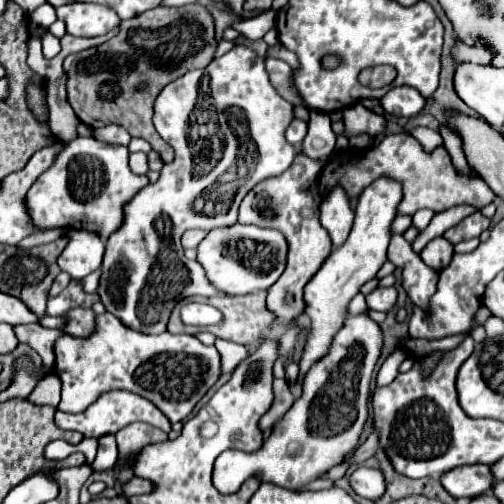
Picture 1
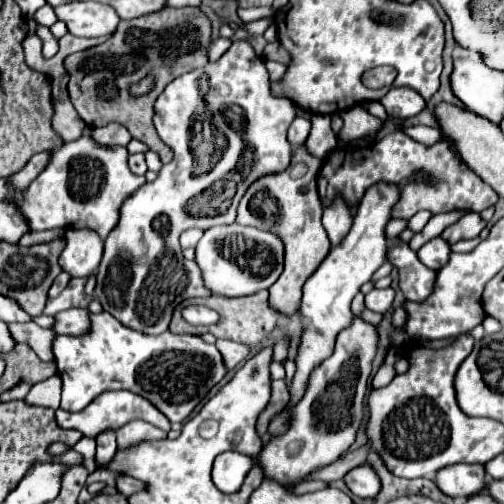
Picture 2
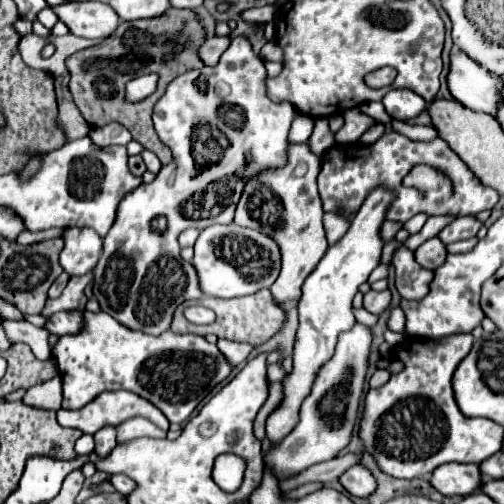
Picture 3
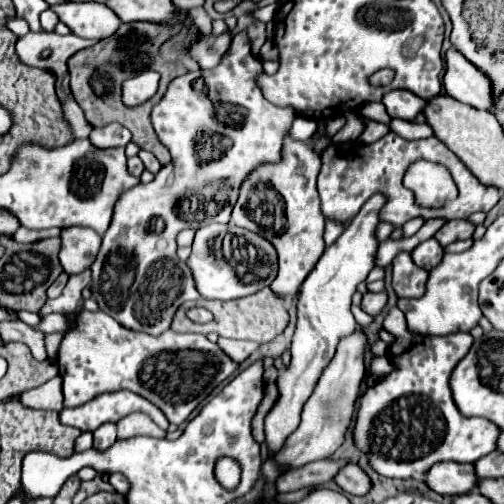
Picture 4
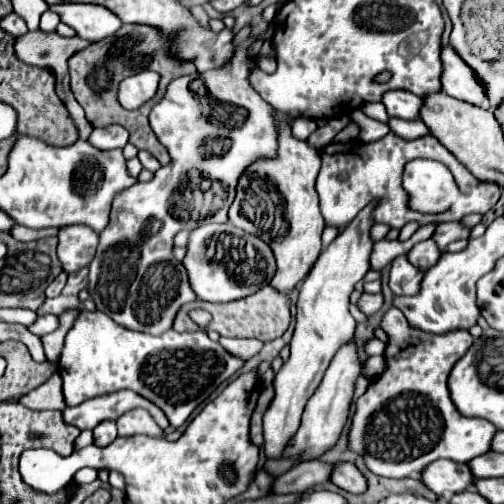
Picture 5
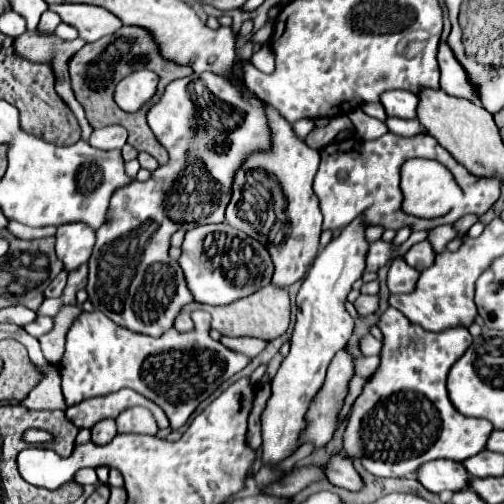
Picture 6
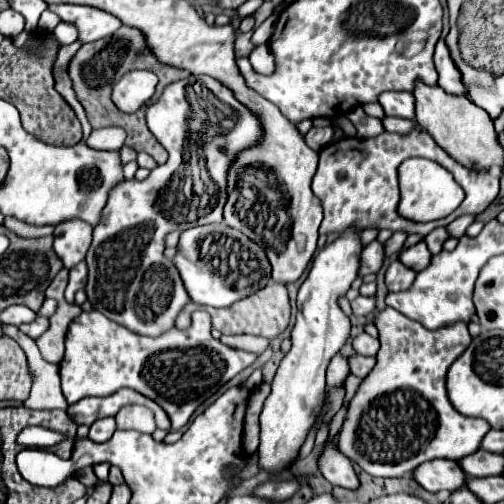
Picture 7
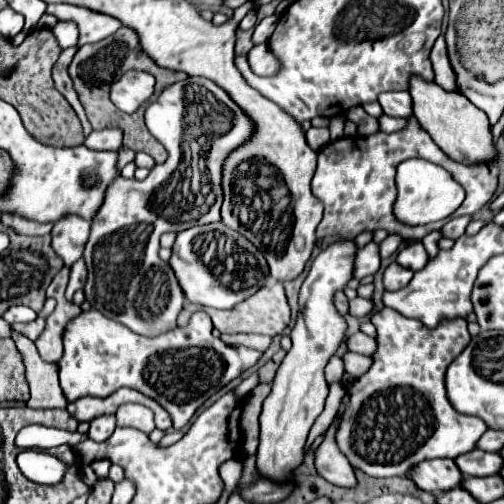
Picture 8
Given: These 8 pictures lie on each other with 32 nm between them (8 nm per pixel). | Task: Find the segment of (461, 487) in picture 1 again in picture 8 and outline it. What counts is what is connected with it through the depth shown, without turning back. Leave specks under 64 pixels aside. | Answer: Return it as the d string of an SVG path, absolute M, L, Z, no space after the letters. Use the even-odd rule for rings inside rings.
M424 460L412 468L412 480L426 492L448 492L462 486L462 472L454 460Z

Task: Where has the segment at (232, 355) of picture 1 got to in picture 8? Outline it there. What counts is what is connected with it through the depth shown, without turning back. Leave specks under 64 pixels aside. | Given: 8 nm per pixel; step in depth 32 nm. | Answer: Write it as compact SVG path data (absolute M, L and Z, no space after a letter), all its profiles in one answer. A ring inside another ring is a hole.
M222 334L220 336L228 346L246 346L246 348L256 348L258 352L264 352L272 338L262 336L262 334Z

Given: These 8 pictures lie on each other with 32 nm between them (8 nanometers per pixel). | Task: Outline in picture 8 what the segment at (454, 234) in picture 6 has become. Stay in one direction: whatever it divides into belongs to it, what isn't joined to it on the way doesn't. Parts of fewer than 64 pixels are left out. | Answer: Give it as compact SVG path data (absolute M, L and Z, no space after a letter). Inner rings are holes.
M434 230L434 232L430 232L428 236L422 238L422 244L426 246L426 252L428 252L430 258L434 258L434 256L438 254L438 250L440 250L440 248L438 248L438 240L440 240L440 238L442 238L442 232L440 232L440 230Z

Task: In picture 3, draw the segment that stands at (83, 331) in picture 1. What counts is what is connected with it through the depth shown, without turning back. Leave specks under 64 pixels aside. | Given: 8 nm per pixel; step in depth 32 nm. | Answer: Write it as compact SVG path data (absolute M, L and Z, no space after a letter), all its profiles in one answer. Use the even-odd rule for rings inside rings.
M68 310L68 312L56 312L50 316L46 328L56 334L76 334L84 328L84 312L82 310Z

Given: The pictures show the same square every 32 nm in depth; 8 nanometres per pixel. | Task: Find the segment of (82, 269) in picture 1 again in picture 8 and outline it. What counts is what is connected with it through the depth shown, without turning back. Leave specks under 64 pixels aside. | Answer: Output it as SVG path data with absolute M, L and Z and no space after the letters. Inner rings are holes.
M66 216L52 228L52 248L64 260L64 266L72 266L82 258L84 244L88 242L90 222L80 216Z

